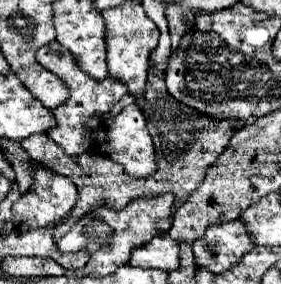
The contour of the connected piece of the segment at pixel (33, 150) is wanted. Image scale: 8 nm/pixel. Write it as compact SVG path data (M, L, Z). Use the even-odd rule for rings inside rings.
M154 68L148 76L146 104L142 112L148 120L148 130L152 132L152 140L156 146L156 172L146 178L128 178L128 174L124 174L122 164L116 164L114 160L110 160L108 156L102 156L100 152L84 152L80 156L68 156L46 134L34 134L34 136L28 136L24 142L20 142L32 160L48 166L48 170L52 172L68 176L78 188L76 204L70 210L70 216L66 218L66 222L54 228L56 240L60 240L66 232L70 232L76 220L80 220L86 212L102 206L122 210L128 202L140 196L162 196L166 192L172 192L176 196L174 208L172 208L174 212L188 198L192 188L200 184L200 180L204 178L204 168L208 168L208 164L216 160L216 156L228 146L228 140L232 138L232 134L238 132L238 120L216 120L200 114L198 110L186 104L180 104L178 100L172 100L172 96L168 96L166 92L162 68Z

